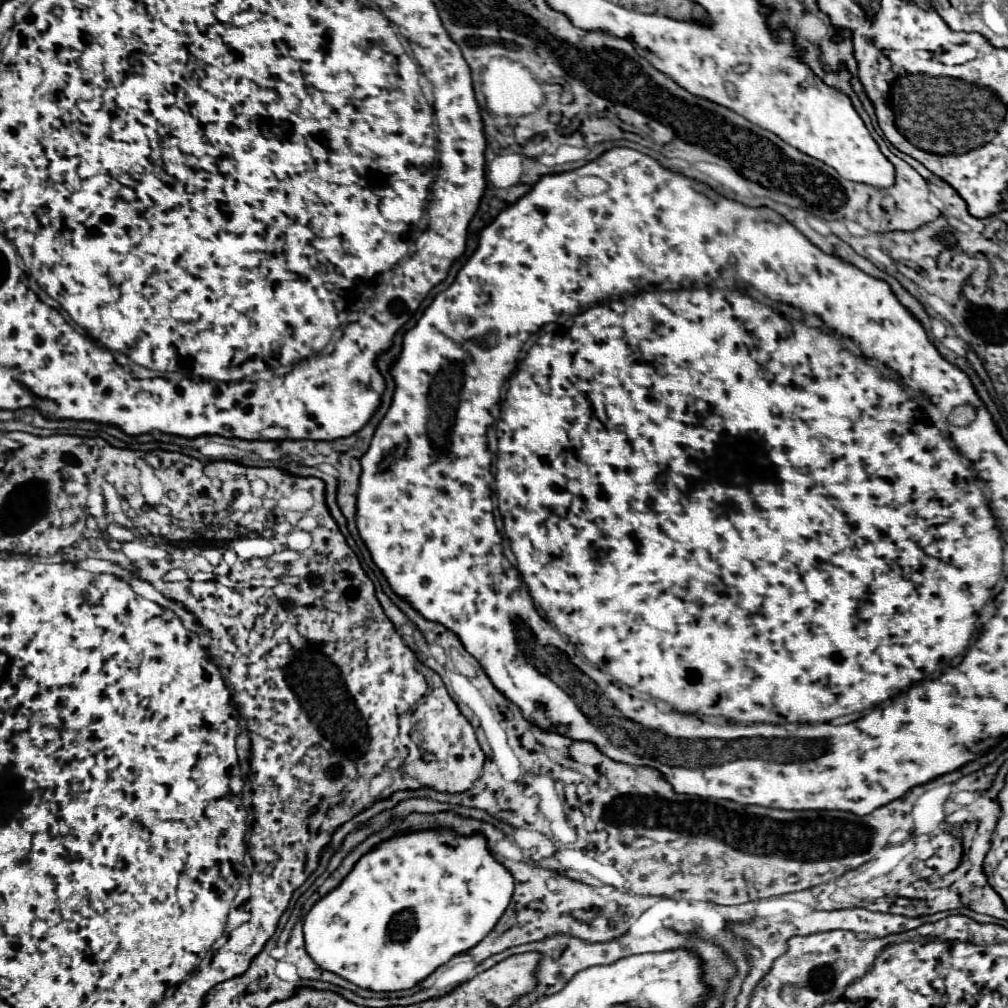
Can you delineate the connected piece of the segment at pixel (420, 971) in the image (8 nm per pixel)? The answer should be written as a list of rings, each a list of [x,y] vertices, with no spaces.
[[[440,827],[440,829],[426,829],[426,831],[408,831],[402,833],[402,837],[390,837],[382,843],[378,843],[370,853],[362,855],[352,871],[340,881],[336,889],[332,889],[328,895],[324,895],[320,901],[314,903],[310,913],[304,917],[304,939],[306,939],[306,951],[318,963],[322,969],[332,971],[354,985],[362,989],[374,989],[374,991],[400,991],[418,985],[422,979],[426,979],[432,971],[436,971],[440,965],[448,963],[454,955],[468,951],[470,947],[478,945],[498,923],[502,913],[506,911],[514,891],[514,877],[510,877],[510,871],[494,859],[494,855],[488,849],[488,841],[480,833],[472,835],[460,835],[452,829]]]

